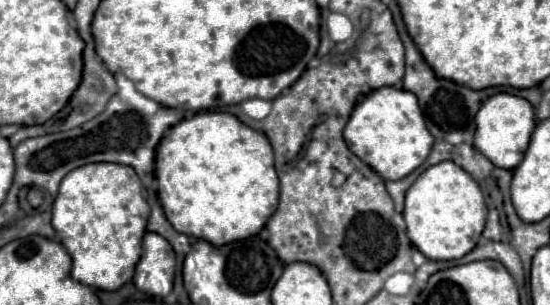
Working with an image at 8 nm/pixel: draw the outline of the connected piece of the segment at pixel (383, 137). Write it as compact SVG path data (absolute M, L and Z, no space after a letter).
M394 86L378 88L354 106L344 128L344 140L350 152L376 170L384 180L400 180L408 176L426 160L434 144L434 138L424 124L416 96Z

